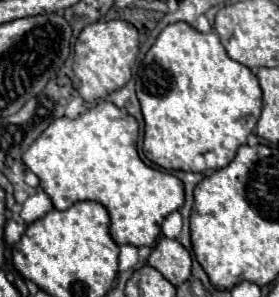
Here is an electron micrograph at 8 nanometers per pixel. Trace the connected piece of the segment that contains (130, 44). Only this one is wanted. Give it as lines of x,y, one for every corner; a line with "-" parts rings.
124,20
94,22
82,30
74,46
73,77
76,88
86,102
106,98
130,80
132,64
138,56
138,30

